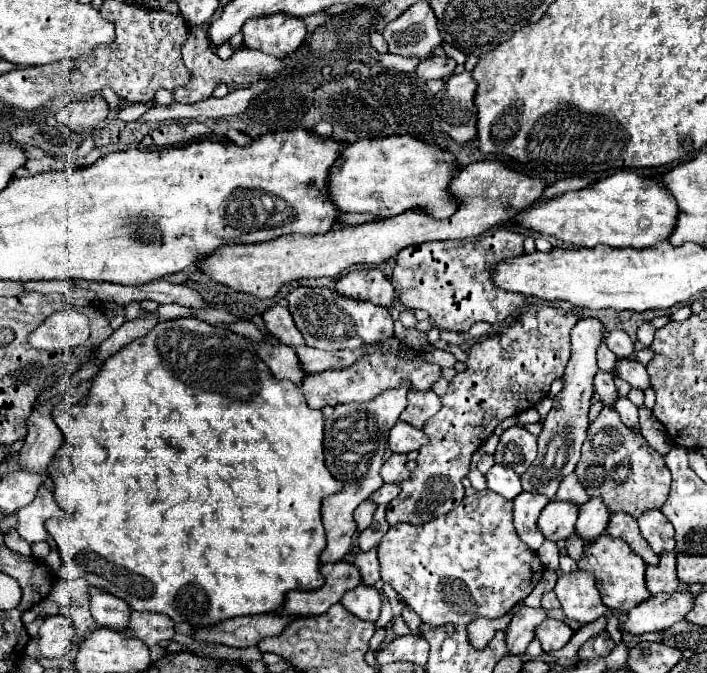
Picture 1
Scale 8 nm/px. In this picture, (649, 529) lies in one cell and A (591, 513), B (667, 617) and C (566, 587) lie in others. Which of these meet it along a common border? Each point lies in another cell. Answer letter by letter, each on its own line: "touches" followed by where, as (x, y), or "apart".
A: apart
B: apart
C: apart

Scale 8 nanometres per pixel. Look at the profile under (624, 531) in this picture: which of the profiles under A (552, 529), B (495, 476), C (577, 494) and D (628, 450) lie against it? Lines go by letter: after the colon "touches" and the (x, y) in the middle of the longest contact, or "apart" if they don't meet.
A: apart
B: apart
C: apart
D: touches (625, 512)

